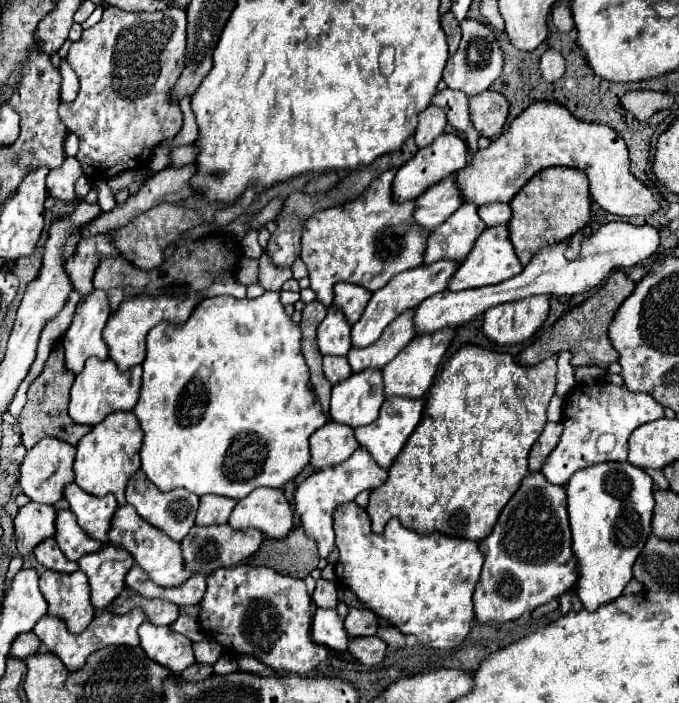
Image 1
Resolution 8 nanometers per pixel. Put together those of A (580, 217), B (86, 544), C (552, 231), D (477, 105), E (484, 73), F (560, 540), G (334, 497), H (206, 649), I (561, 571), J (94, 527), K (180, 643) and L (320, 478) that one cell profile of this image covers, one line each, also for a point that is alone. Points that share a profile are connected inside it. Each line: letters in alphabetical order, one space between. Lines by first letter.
A C
B
D
E
F I
G L
H
J
K

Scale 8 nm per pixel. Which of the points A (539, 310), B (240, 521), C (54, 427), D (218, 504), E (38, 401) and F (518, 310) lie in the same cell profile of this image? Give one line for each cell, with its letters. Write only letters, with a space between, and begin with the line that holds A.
A F
B
C E
D

